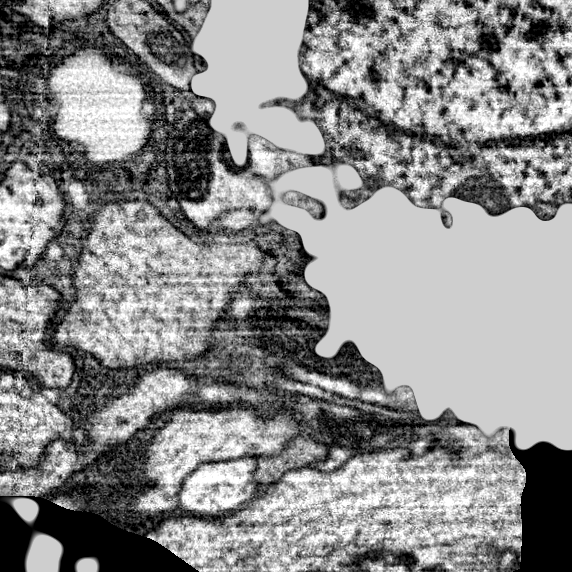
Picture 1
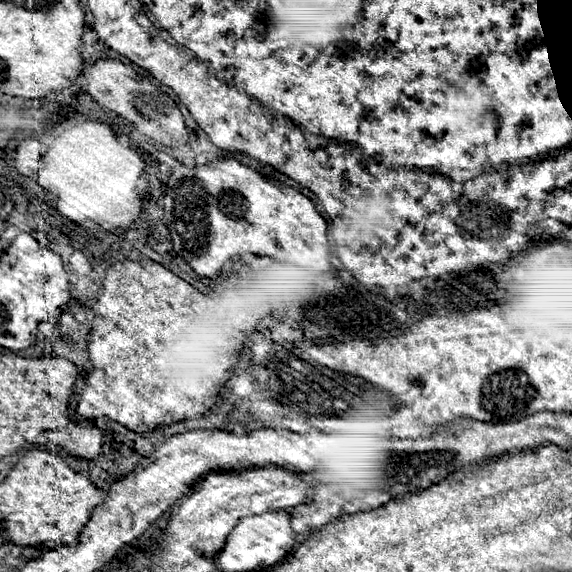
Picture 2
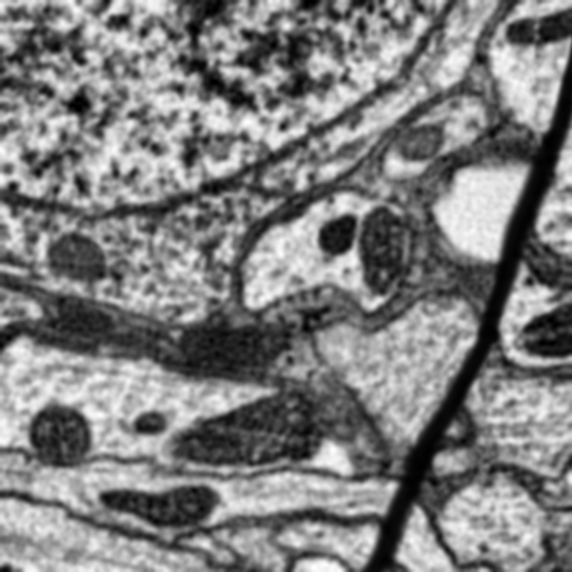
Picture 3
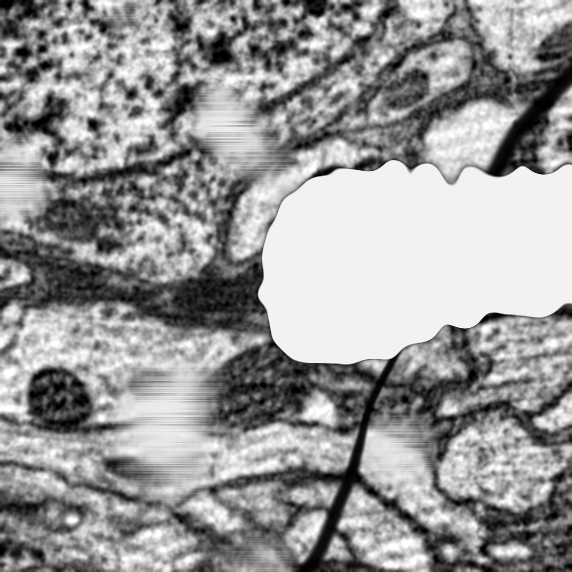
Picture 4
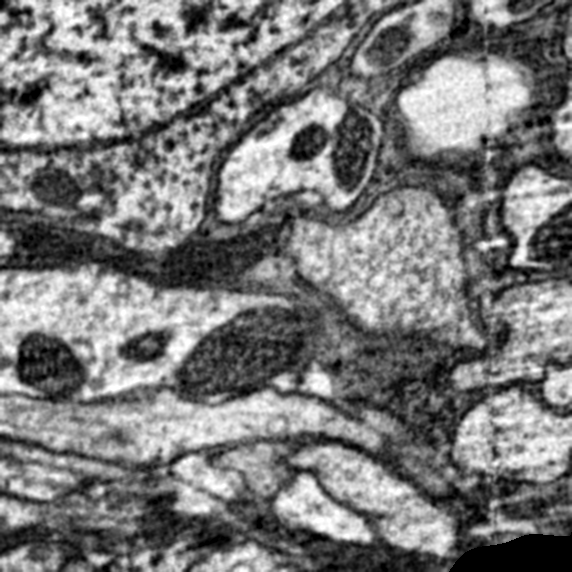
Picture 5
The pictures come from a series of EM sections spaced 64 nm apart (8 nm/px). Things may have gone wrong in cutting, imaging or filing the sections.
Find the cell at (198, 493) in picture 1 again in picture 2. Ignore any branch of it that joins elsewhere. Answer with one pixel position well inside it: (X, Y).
(258, 542)

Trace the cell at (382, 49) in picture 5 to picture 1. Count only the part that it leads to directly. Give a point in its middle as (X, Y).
(131, 21)

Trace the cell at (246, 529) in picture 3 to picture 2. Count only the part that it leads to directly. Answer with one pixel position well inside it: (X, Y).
(327, 502)

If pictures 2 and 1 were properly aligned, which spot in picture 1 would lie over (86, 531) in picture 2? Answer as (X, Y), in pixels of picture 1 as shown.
(44, 454)

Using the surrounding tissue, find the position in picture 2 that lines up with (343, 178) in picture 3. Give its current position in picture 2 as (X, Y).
(218, 140)

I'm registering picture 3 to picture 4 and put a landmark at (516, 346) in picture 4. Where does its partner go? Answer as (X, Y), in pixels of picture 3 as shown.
(526, 406)

